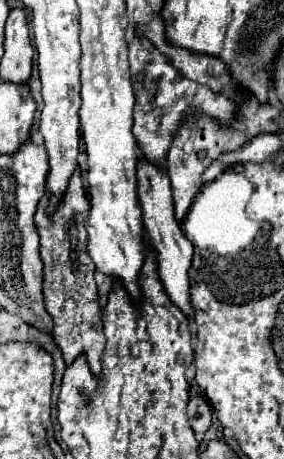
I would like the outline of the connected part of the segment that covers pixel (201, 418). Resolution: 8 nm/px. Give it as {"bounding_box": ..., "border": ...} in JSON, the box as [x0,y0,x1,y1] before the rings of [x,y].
{"bounding_box":[188,396,212,432],"border":[[[196,396],[188,402],[188,418],[190,418],[190,426],[194,432],[206,432],[210,428],[212,410],[210,410],[210,404],[206,402],[206,398]]]}

